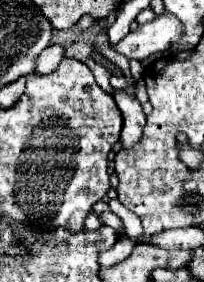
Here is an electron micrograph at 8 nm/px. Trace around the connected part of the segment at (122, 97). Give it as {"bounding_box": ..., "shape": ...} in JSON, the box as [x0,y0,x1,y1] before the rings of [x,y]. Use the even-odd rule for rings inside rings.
{"bounding_box":[114,90,146,148],"shape":[[[114,90],[114,100],[122,112],[124,118],[124,126],[122,126],[122,146],[130,148],[134,146],[140,136],[142,136],[144,124],[146,124],[146,115],[142,110],[140,100],[134,94],[128,94],[124,90]]]}

